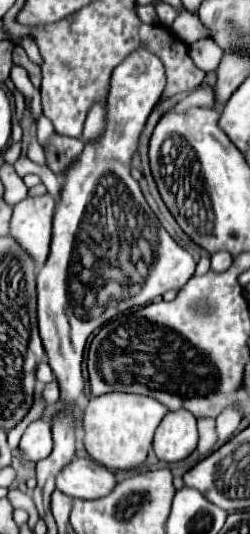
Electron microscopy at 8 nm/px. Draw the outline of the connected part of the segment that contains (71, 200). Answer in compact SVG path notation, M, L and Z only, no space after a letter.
M143 46L131 52L111 74L105 130L97 140L85 142L83 152L61 176L51 254L37 274L37 318L43 348L67 410L77 406L85 390L81 362L91 332L117 310L145 306L167 290L179 290L195 272L193 256L161 226L139 182L131 176L133 154L165 84L165 66L153 52Z

